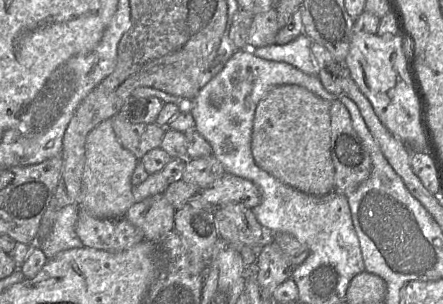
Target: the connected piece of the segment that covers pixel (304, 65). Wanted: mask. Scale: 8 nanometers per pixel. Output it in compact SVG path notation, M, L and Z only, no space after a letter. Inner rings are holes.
M301 34L293 41L284 45L269 45L252 50L253 54L262 59L285 62L302 72L317 76L318 67L311 53L313 41Z

